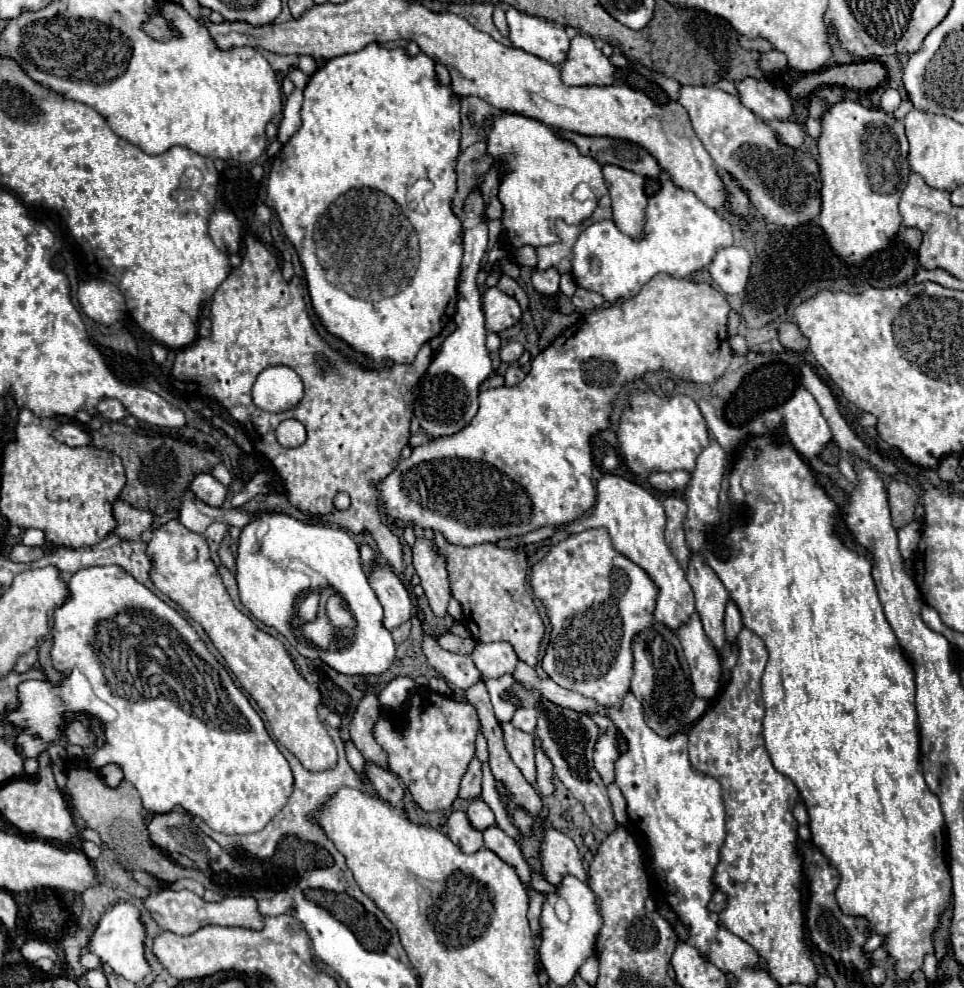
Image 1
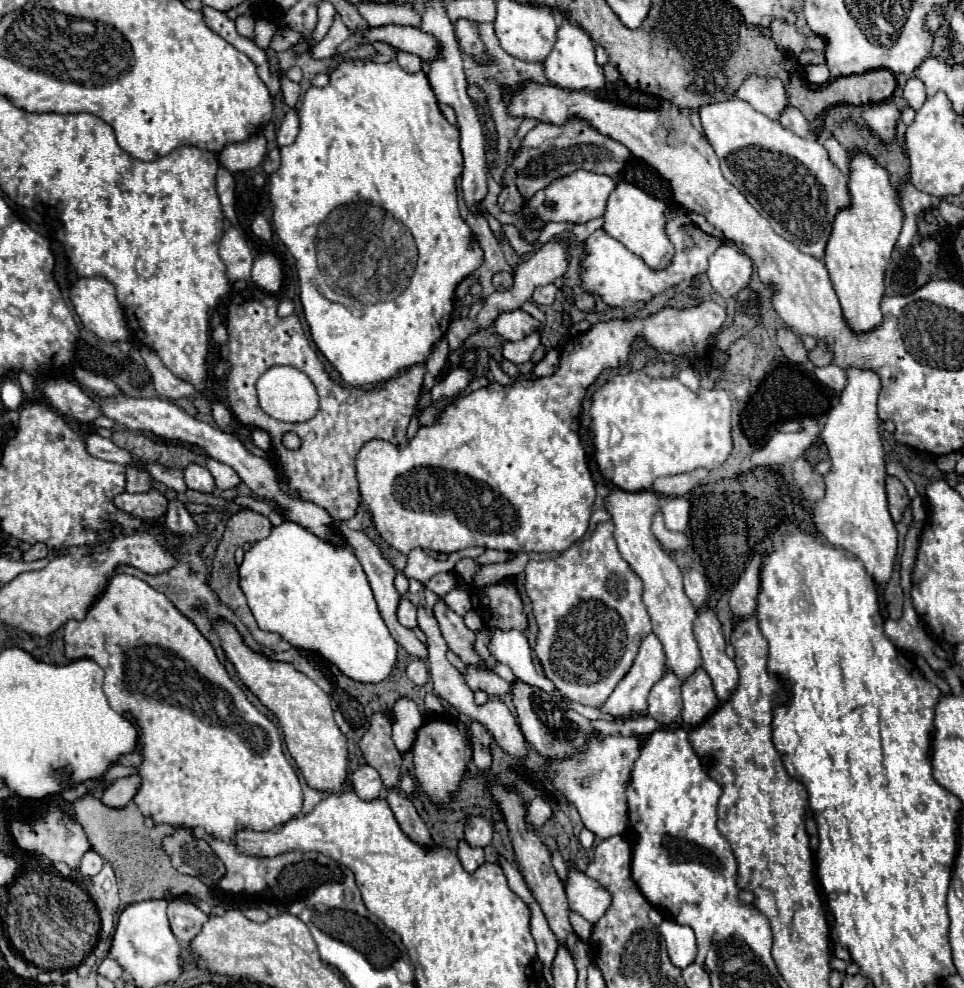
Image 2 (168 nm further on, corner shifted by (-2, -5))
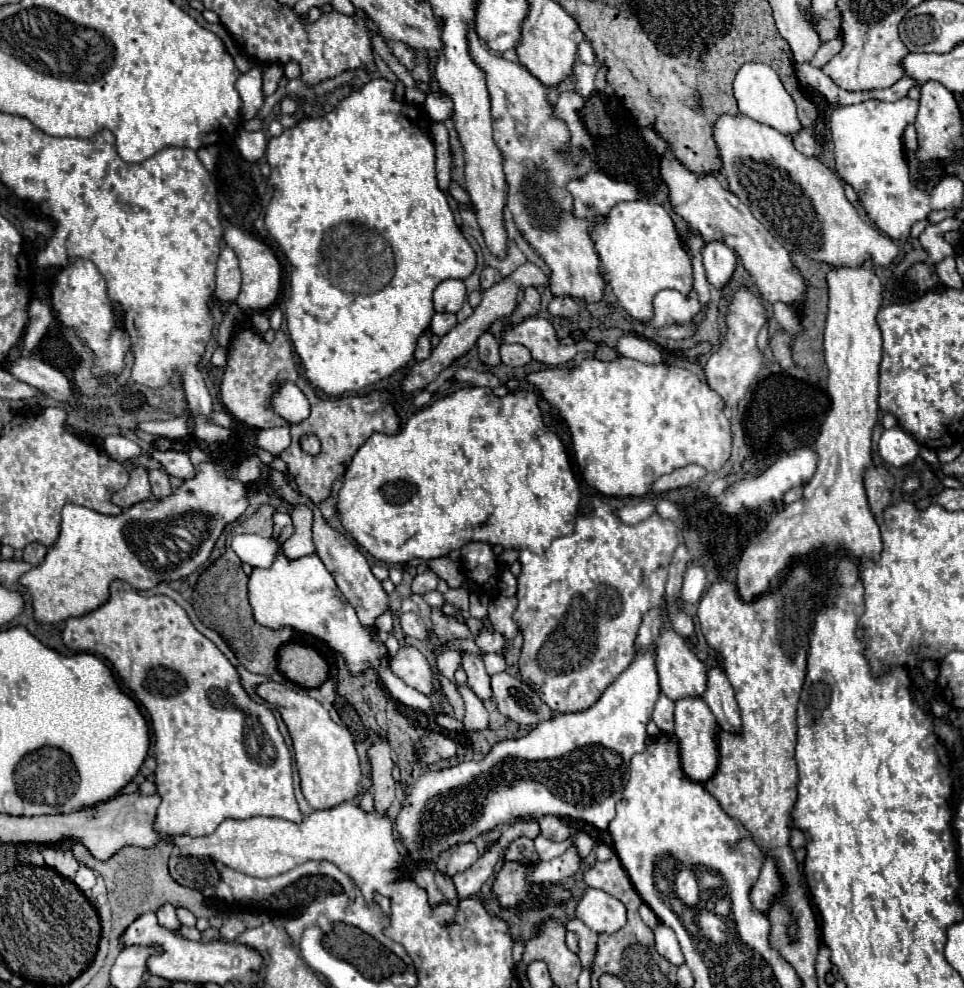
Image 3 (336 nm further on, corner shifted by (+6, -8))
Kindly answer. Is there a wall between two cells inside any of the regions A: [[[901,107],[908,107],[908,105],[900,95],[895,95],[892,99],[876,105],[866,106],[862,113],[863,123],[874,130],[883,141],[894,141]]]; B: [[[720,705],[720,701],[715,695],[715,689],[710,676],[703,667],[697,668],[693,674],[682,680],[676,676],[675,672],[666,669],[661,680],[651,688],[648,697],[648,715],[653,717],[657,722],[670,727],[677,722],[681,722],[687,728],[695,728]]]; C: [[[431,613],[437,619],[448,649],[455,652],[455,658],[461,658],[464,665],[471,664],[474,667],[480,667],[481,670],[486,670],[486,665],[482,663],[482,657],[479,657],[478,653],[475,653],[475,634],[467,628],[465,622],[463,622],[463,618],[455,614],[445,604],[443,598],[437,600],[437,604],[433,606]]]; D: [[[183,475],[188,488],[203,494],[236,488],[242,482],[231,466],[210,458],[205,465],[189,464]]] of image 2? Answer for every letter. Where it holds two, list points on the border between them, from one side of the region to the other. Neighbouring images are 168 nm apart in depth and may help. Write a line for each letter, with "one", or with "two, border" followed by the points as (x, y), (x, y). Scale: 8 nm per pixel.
A: one
B: two, border (684, 680), (681, 687), (682, 707), (679, 721)
C: one
D: two, border (203, 465), (211, 474), (217, 491)

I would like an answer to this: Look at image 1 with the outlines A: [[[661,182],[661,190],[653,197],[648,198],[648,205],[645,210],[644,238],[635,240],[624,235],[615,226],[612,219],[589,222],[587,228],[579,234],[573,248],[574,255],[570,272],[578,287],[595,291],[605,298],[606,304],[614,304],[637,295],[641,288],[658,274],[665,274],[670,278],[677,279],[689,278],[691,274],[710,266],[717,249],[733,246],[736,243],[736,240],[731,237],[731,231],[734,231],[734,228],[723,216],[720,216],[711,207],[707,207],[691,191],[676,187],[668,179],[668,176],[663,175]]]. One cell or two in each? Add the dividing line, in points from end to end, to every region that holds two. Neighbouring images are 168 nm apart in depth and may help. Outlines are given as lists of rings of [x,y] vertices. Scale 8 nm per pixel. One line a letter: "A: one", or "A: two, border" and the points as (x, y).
A: one

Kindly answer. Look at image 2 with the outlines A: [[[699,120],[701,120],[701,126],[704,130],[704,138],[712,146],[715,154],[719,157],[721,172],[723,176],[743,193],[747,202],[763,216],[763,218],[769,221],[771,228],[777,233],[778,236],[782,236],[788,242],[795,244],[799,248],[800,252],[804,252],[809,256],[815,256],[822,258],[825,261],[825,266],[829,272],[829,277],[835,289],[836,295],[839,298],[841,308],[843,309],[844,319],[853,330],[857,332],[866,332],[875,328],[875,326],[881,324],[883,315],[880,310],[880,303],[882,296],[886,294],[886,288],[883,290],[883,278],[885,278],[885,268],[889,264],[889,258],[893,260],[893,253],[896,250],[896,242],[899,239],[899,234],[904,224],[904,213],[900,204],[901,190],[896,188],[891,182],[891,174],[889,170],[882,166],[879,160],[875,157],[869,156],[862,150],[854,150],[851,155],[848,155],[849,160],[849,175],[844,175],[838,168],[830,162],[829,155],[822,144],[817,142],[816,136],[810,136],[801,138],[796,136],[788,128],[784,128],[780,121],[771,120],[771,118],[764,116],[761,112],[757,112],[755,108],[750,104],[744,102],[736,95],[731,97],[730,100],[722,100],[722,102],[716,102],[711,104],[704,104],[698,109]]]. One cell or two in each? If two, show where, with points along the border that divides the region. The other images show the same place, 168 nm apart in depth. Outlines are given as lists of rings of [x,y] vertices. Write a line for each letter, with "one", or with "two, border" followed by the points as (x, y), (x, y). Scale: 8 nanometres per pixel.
A: two, border (847, 176), (848, 204), (842, 207), (832, 219), (830, 234), (827, 238), (822, 257)

